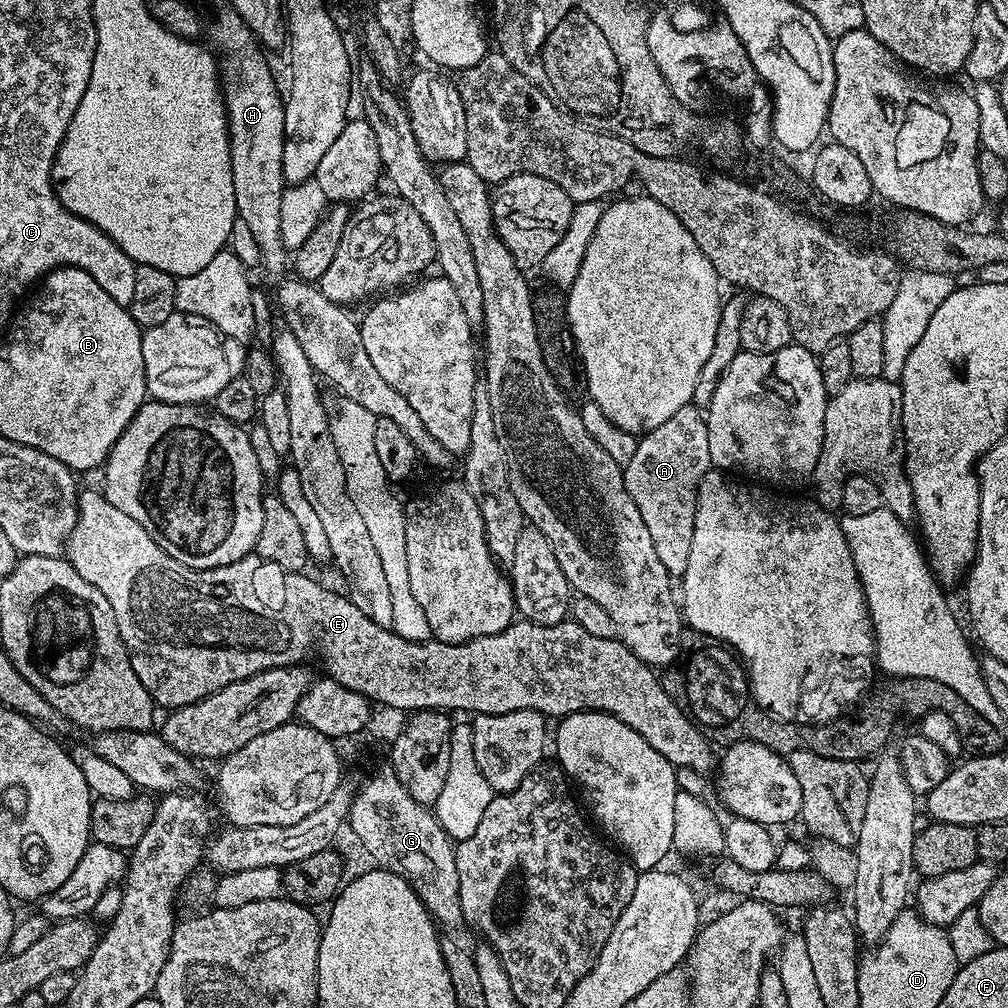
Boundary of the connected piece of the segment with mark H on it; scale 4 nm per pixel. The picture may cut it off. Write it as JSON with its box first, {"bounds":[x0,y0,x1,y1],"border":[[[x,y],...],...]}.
{"bounds":[206,6,290,278],"border":[[[225,6],[225,8],[213,18],[212,25],[210,25],[209,28],[207,25],[206,36],[207,32],[209,38],[212,39],[213,45],[211,44],[211,47],[222,57],[222,91],[224,94],[224,108],[228,111],[230,166],[232,167],[232,173],[234,174],[234,202],[236,203],[238,220],[241,225],[245,224],[245,226],[248,227],[248,232],[252,235],[252,240],[256,243],[257,250],[260,251],[260,260],[264,263],[265,270],[273,272],[273,274],[276,275],[276,278],[280,278],[285,275],[286,269],[290,264],[289,249],[285,248],[284,243],[282,242],[282,198],[284,197],[284,189],[286,187],[284,183],[284,175],[282,174],[282,146],[284,145],[284,100],[282,99],[282,92],[281,89],[280,92],[276,89],[276,80],[272,77],[272,68],[266,61],[264,61],[263,54],[265,55],[265,53],[258,47],[256,37],[252,35],[251,30],[246,26],[246,22],[242,22],[242,18],[237,12],[235,12],[235,10],[231,7]]]}

